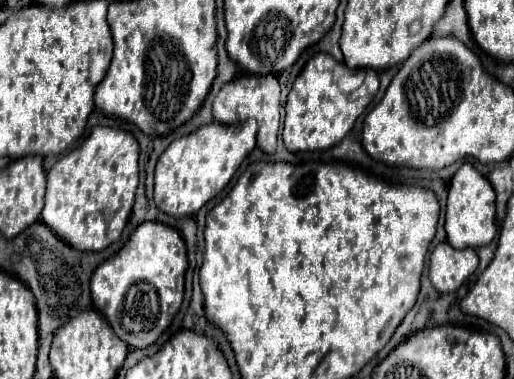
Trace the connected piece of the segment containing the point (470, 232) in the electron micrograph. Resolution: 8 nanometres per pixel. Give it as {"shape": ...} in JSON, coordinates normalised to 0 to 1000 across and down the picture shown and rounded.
{"shape":[[[918,433],[895,438],[883,470],[875,475],[875,501],[872,501],[868,591],[864,591],[868,639],[879,654],[934,654],[953,644],[965,617],[961,533],[965,533],[965,512],[953,480]]]}

